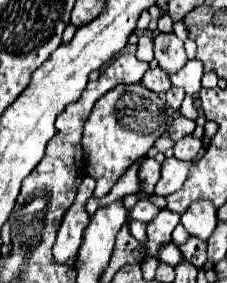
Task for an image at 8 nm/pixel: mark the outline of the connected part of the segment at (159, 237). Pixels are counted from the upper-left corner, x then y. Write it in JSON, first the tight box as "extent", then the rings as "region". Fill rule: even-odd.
{"extent":[147,210,179,258],"region":[[[161,210],[157,214],[157,218],[147,224],[147,236],[149,236],[147,252],[149,252],[149,256],[157,258],[157,250],[161,250],[159,246],[171,242],[171,232],[177,224],[179,224],[179,214],[169,212],[169,210]]]}

